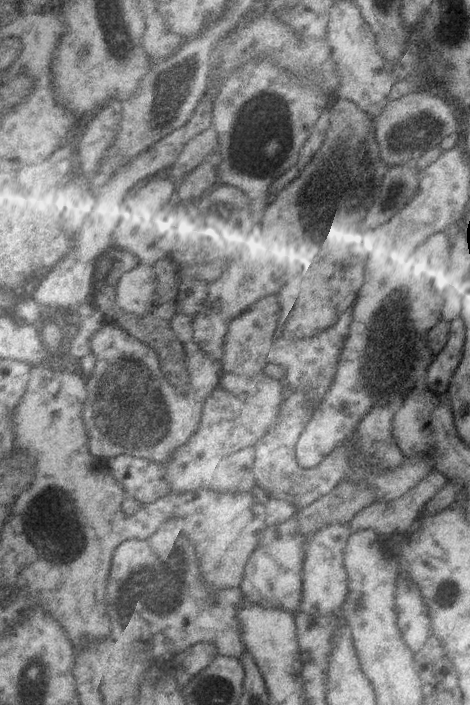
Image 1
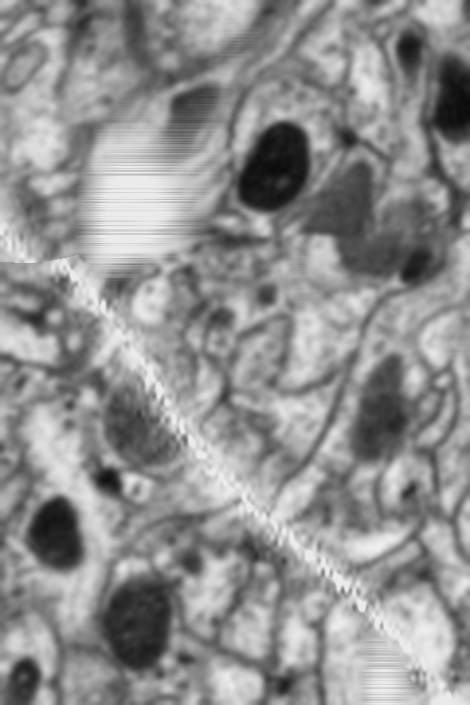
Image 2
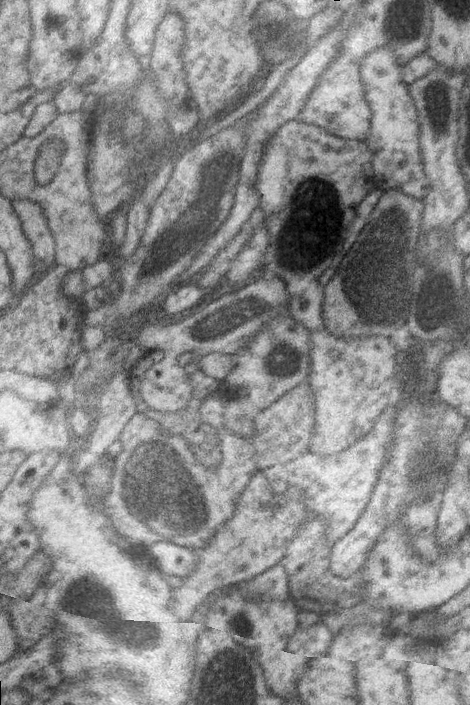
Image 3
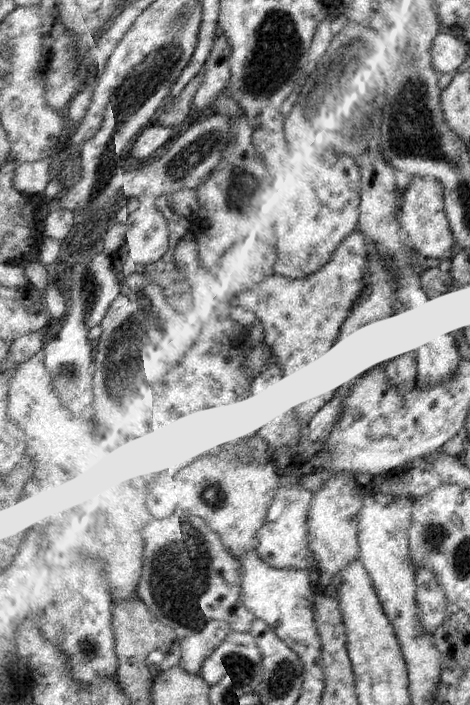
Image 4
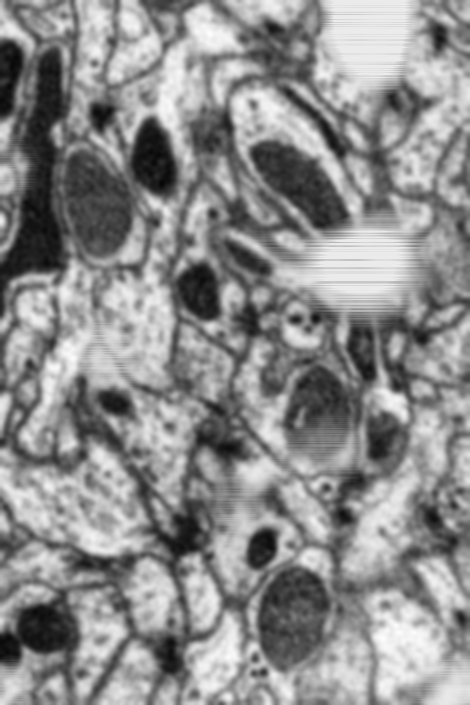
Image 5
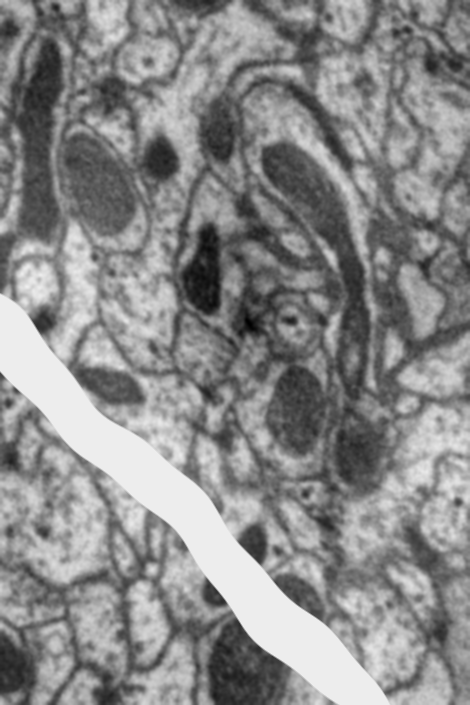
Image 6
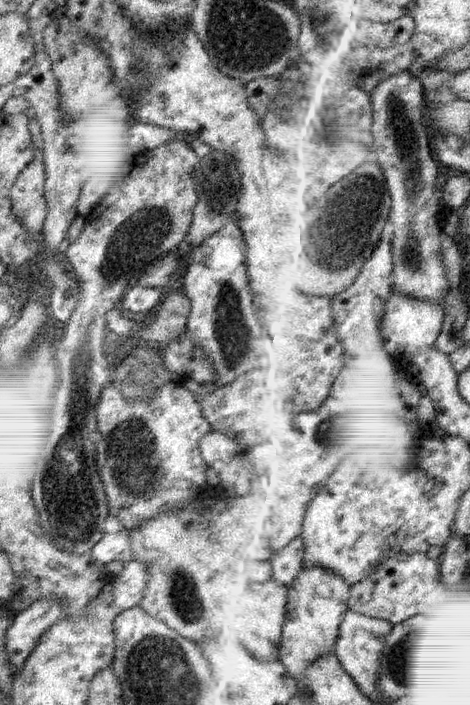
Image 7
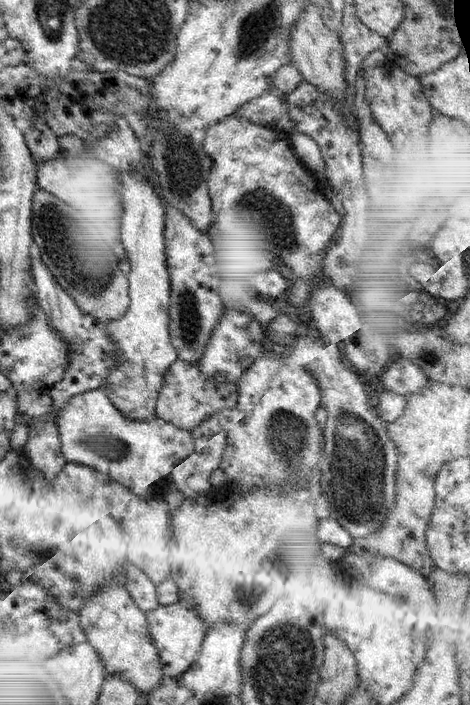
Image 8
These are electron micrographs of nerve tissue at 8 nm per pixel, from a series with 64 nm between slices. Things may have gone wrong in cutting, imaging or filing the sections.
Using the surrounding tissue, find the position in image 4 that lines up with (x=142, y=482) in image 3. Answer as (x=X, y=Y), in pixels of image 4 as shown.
(x=120, y=369)

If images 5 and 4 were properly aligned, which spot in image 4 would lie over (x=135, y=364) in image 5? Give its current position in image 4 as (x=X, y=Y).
(x=316, y=245)

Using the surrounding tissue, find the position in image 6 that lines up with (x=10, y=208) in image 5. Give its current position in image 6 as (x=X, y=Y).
(x=10, y=183)

